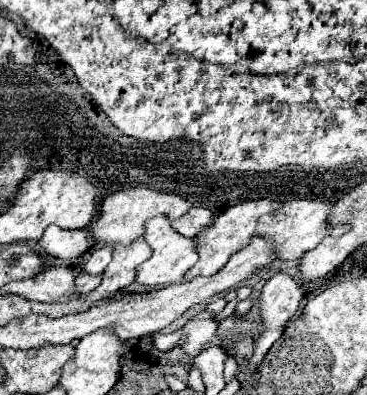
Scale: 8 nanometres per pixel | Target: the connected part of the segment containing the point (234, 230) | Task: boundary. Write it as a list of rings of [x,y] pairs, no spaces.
[[[259,199],[259,201],[243,201],[239,205],[229,207],[227,211],[223,211],[219,217],[215,217],[213,225],[201,229],[195,235],[195,249],[199,253],[199,261],[183,275],[185,281],[195,279],[197,275],[201,277],[211,277],[215,275],[219,269],[223,269],[223,265],[229,261],[229,257],[233,253],[237,253],[239,249],[247,247],[247,243],[255,237],[255,229],[257,229],[257,221],[261,215],[267,213],[275,213],[275,205],[281,205],[279,201],[269,201],[269,199]]]

